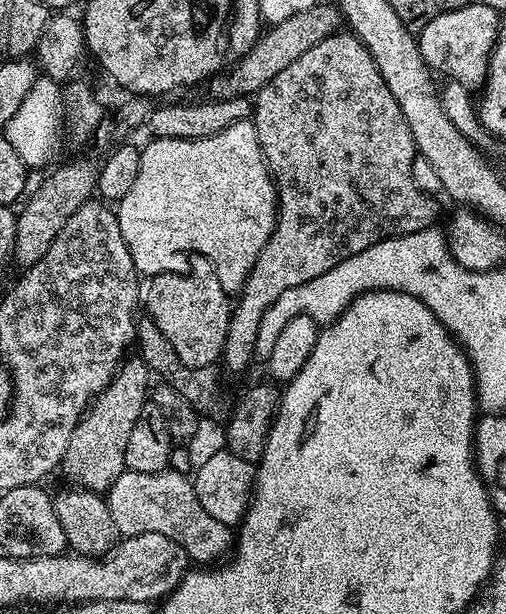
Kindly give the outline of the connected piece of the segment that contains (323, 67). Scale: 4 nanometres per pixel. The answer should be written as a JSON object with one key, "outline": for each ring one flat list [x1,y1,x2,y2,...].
{"outline":[[337,33,318,41,314,49,302,53,287,69,282,69,254,96,254,122,258,145,276,181,276,228,262,249,254,269,238,292,232,307,229,332,255,333,264,311,294,285,306,285,314,277,322,277,346,257,362,253,383,239,418,233,433,226,440,215,437,196,427,195,414,185,412,162,418,158,416,142,394,101,394,93,382,81,382,73,374,65,374,57,357,35]]}

